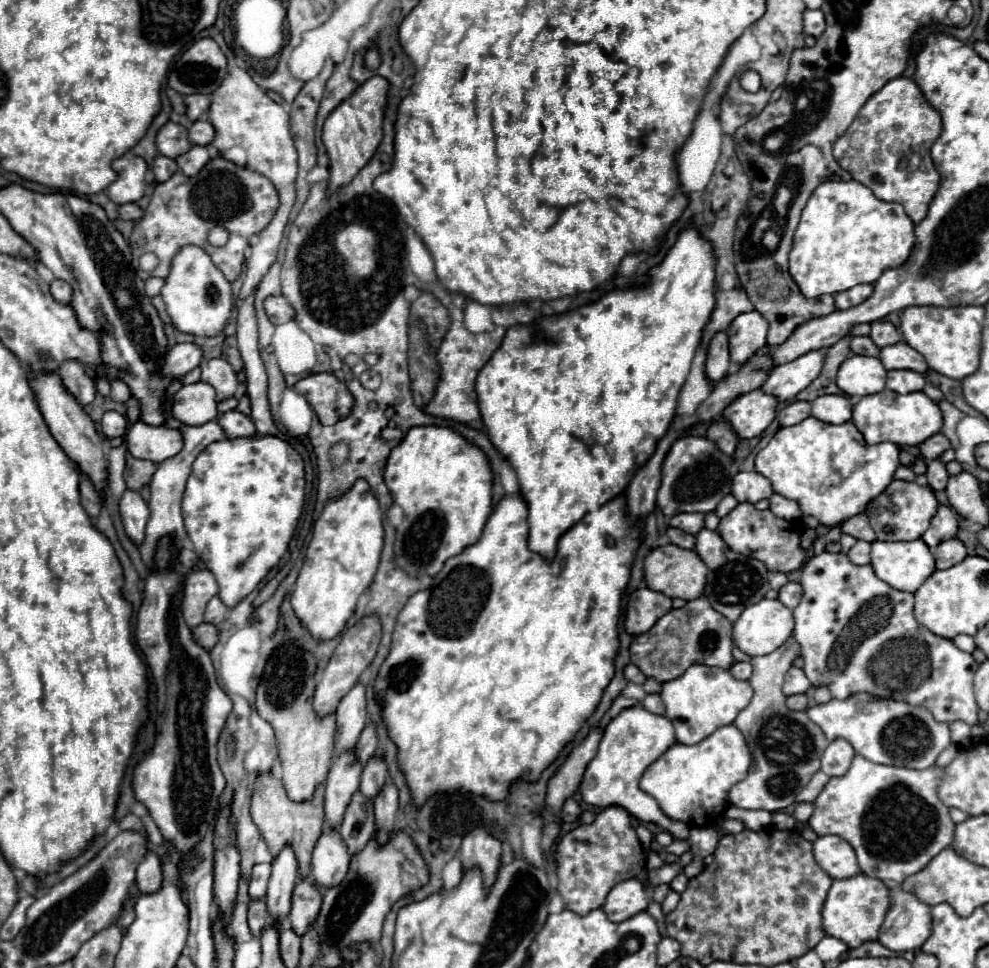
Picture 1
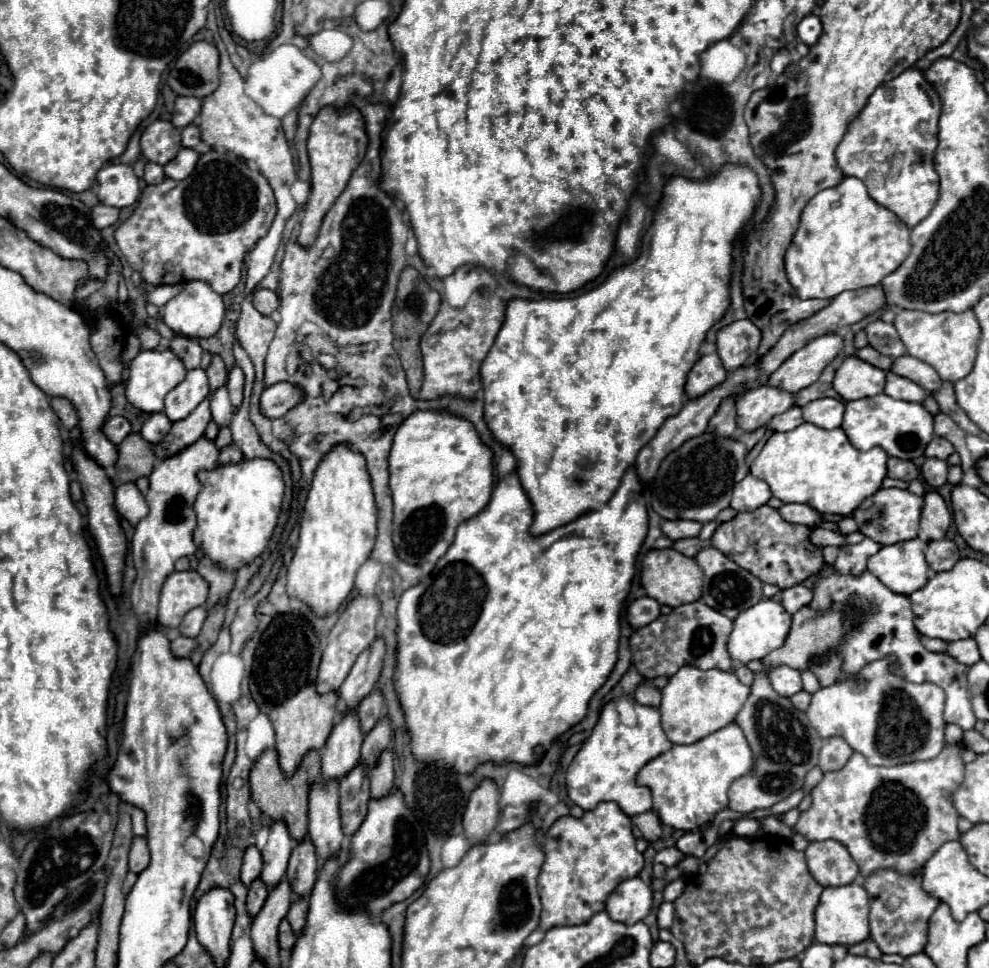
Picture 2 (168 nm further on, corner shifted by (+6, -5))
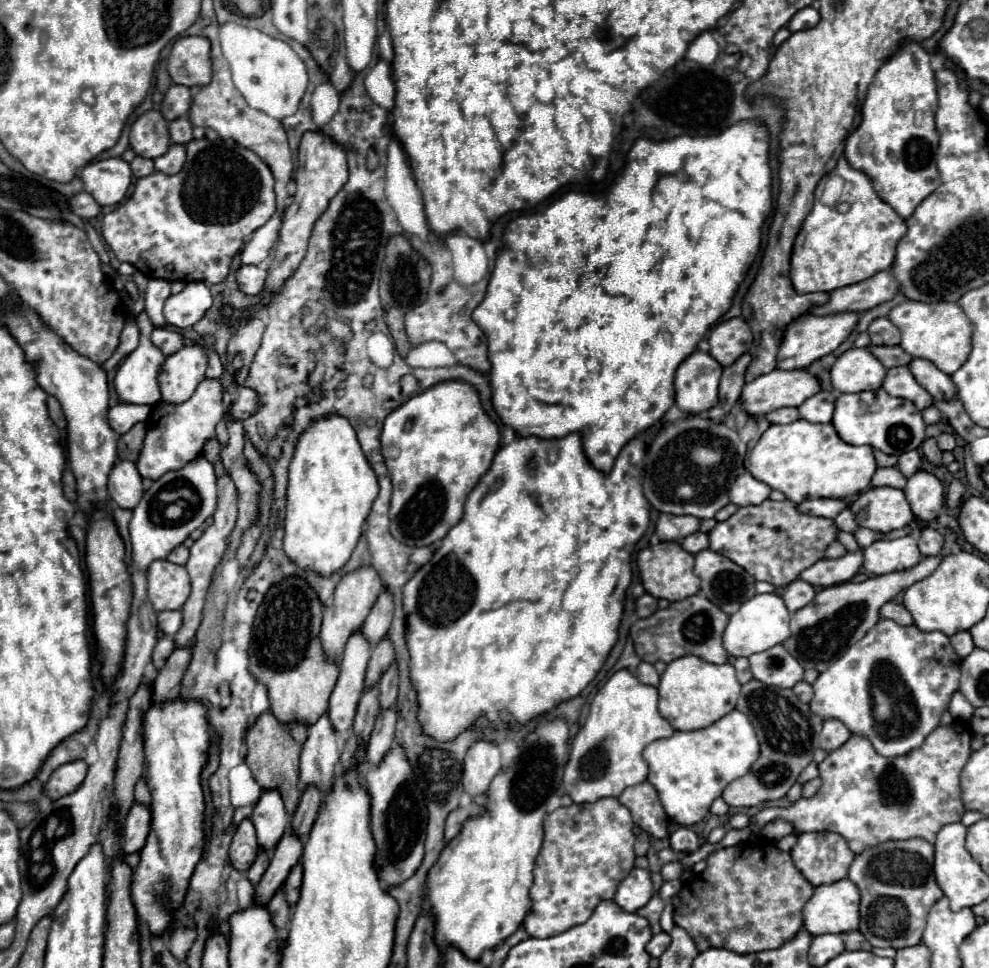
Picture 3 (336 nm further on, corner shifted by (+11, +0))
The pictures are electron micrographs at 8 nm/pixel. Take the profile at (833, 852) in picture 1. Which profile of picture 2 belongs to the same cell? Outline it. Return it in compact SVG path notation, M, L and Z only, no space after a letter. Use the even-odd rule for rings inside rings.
M837 840L809 842L805 858L809 872L821 886L851 884L859 874L859 868L849 856L849 850Z

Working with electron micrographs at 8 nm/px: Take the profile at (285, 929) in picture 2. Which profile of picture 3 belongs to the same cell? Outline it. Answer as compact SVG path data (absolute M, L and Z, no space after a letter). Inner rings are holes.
M282 887L272 895L272 899L268 901L268 911L272 915L272 923L278 927L278 929L284 929L288 927L290 923L290 905L286 901L286 895L282 891Z

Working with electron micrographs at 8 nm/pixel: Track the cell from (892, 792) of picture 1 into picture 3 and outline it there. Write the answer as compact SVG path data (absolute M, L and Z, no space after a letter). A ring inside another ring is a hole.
M952 723L952 727L938 725L918 749L912 749L906 755L898 757L882 757L876 755L872 743L864 739L862 735L852 735L844 747L838 747L836 751L830 751L826 759L818 765L822 787L812 799L798 799L788 809L762 809L752 821L756 821L756 831L772 821L772 819L786 819L794 823L798 833L804 831L834 831L842 835L848 841L848 847L854 853L862 853L866 847L890 841L890 839L910 839L910 837L922 837L930 843L936 841L936 833L948 825L960 821L962 813L966 811L960 799L960 771L966 765L972 749L970 749L972 729L970 733L960 727L960 723Z

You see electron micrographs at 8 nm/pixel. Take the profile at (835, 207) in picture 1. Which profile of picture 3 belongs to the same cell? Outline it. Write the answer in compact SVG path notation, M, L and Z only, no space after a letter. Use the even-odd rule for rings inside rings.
M844 155L832 175L844 179L844 193L832 207L816 201L794 241L790 277L798 293L830 293L888 269L894 263L898 241L906 235L904 219L876 195L874 181L864 171L854 169Z

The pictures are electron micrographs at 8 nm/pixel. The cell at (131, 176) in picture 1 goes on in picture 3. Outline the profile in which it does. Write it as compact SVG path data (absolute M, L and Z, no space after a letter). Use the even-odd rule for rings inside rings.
M120 157L94 161L84 167L82 183L84 191L92 195L98 205L118 205L130 189L132 171L130 165Z

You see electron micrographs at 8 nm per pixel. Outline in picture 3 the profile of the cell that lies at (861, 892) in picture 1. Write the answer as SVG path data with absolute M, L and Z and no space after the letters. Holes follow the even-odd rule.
M850 879L820 885L804 905L804 927L816 937L858 929L860 893Z

